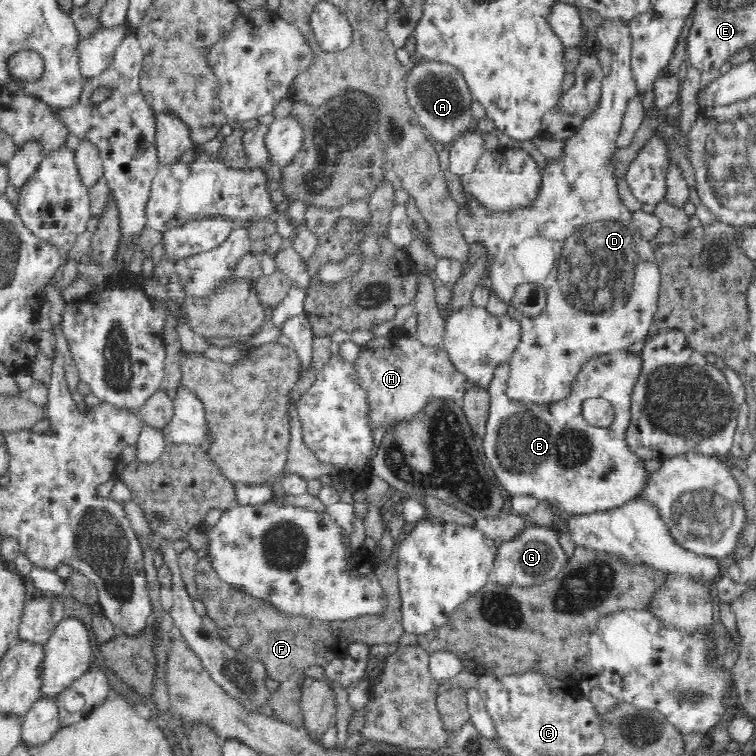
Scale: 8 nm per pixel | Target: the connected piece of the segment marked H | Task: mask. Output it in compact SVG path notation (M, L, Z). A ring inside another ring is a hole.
M388 334L373 338L362 346L354 363L362 388L367 392L372 429L378 429L379 427L387 429L388 424L392 424L396 420L410 420L432 398L456 401L461 405L469 385L467 378L453 365L449 352L444 346L425 346L415 336L394 337Z

